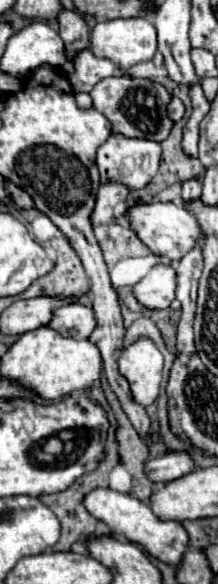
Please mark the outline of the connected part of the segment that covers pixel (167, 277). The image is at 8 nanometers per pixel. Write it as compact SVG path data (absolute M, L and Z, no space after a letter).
M171 262L153 266L149 274L133 286L133 296L145 308L169 308L169 304L175 300L175 266Z

